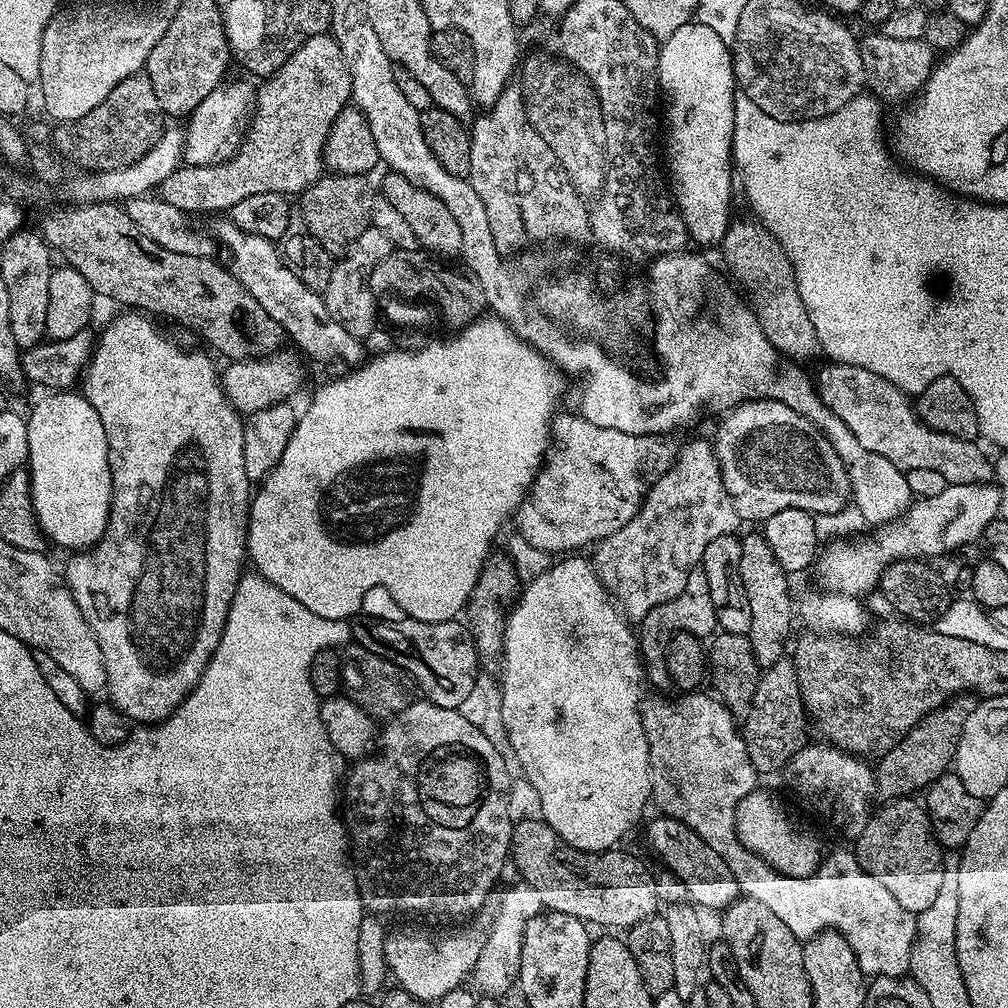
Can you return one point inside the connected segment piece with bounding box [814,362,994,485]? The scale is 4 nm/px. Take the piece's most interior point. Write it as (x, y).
(883, 417)

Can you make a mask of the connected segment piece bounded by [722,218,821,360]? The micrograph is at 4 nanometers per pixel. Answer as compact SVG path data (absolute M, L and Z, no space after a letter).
M733 219L729 223L722 241L724 260L732 267L732 272L752 291L756 320L781 357L790 356L794 360L808 360L821 355L818 334L814 334L814 322L802 306L802 298L796 289L796 272L790 258L782 246L770 235L764 225L755 219Z

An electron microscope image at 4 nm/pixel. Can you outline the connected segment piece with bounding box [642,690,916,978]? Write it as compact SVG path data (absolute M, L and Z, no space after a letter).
M692 690L687 694L680 694L677 700L652 700L649 699L643 705L642 715L644 718L644 729L646 730L646 742L650 750L650 774L652 775L652 800L654 804L660 807L659 811L665 816L673 816L678 822L682 822L686 826L690 826L690 830L694 830L694 834L698 834L698 838L702 838L702 842L706 842L706 846L710 846L710 850L714 850L714 854L718 854L718 858L722 858L722 862L726 862L726 866L730 870L730 874L734 874L734 878L738 882L741 893L743 895L754 898L758 902L762 902L781 922L789 928L790 934L794 934L801 942L807 942L812 937L817 936L820 932L840 932L848 940L848 944L854 950L856 961L860 969L864 971L865 977L875 978L878 976L902 976L905 975L912 967L912 947L916 941L916 916L910 910L903 908L898 903L894 894L890 894L890 890L886 890L886 886L882 886L882 882L878 882L878 878L871 876L864 867L856 861L855 851L848 852L832 852L823 857L822 863L816 869L812 876L808 877L788 877L784 873L780 873L759 857L758 854L749 852L746 846L739 840L736 833L736 810L744 798L757 791L758 773L756 767L752 764L752 759L747 754L746 742L742 735L738 724L732 721L733 713L727 706L723 704L715 695L703 696L703 691Z

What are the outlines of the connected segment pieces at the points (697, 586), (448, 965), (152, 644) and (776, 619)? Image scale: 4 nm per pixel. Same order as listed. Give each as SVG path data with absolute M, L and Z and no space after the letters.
M703 567L690 570L686 578L686 586L682 586L682 594L670 598L670 602L662 602L662 606L654 606L650 614L646 614L638 624L638 643L640 645L640 659L644 666L647 683L656 688L673 687L670 674L666 670L666 646L670 638L679 632L694 634L701 638L708 638L717 631L718 625L714 614L714 602L710 599L710 585L706 582Z
M392 936L386 939L386 962L391 979L414 998L439 1002L450 990L471 977L481 948L478 936L444 936L435 944L428 936Z
M128 310L123 314L125 316L110 321L101 330L100 336L98 332L92 358L82 377L82 394L90 402L90 406L98 410L98 418L102 418L102 426L106 430L106 446L112 475L112 505L108 525L104 536L95 546L73 555L76 557L69 562L68 568L63 569L63 574L64 579L68 581L68 589L72 592L74 602L78 602L78 610L82 610L102 650L108 679L107 699L123 716L128 717L129 721L143 726L159 724L160 721L168 719L172 711L192 693L222 638L236 583L240 581L246 568L246 521L250 503L250 481L246 474L246 458L242 454L244 420L241 413L236 411L236 407L228 401L218 368L216 372L211 358L204 352L191 352L190 349L175 344L166 333L160 332L159 326L155 324L157 321L151 315L141 314L136 310Z
M759 532L739 537L742 546L742 562L738 562L738 570L742 574L742 586L746 590L746 599L750 601L750 630L746 633L750 646L754 650L754 658L761 669L774 666L774 662L785 659L788 639L792 636L792 612L794 616L794 596L788 589L789 573L778 566L778 558L774 558L774 550L770 550L770 542Z

